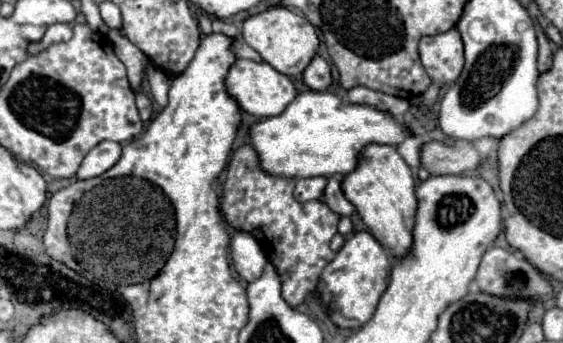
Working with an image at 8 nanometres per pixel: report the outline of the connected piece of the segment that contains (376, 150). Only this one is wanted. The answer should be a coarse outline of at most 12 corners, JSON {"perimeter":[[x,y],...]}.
{"perimeter":[[368,145],[342,191],[394,259],[412,253],[412,171]]}

